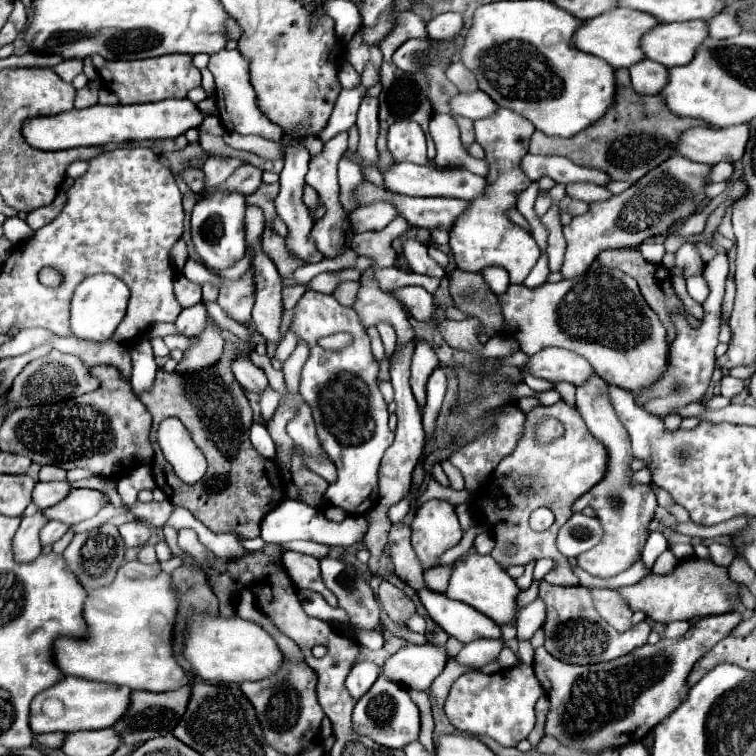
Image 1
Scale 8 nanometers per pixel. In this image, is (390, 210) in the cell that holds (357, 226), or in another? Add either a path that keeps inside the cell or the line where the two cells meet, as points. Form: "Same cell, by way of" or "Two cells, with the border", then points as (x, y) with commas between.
Same cell, by way of (373, 220)

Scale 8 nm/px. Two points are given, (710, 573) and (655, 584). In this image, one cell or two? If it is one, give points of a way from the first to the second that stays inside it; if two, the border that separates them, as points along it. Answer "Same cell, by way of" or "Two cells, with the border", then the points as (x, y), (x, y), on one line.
Same cell, by way of (684, 581)

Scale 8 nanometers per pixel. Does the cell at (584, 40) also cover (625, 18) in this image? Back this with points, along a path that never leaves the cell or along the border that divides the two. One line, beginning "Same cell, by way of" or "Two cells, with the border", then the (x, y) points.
Same cell, by way of (605, 34)

